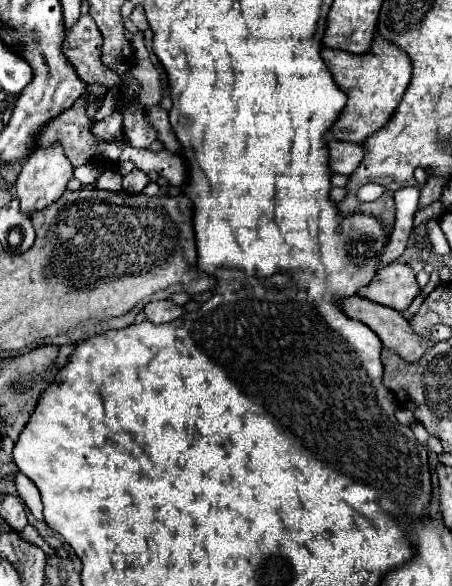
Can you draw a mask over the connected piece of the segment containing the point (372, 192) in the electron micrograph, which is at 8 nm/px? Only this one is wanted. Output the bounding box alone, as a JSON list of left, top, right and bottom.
[357,183,385,202]

